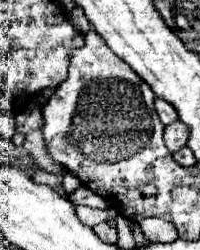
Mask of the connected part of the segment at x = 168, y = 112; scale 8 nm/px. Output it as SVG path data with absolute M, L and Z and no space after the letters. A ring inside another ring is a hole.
M158 97L154 105L156 105L156 113L158 113L158 117L160 117L160 121L162 121L164 125L168 125L168 123L172 123L172 121L178 119L174 107L172 107L168 101L164 101L164 99Z

